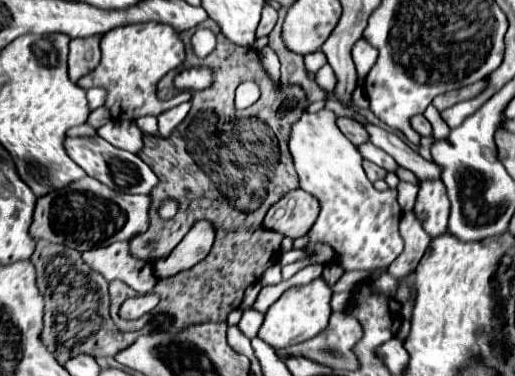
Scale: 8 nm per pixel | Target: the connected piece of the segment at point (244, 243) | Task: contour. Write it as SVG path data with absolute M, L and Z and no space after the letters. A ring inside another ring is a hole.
M206 19L200 27L218 31L218 45L206 59L198 59L190 43L194 29L182 31L180 39L186 45L186 61L182 63L182 69L208 65L214 69L214 83L204 91L192 91L192 109L170 137L144 135L144 149L138 155L158 175L160 183L150 193L150 227L146 233L130 241L130 253L154 263L158 257L168 255L200 219L210 221L220 239L214 239L208 257L200 265L174 277L160 279L152 291L160 297L160 303L136 321L124 321L118 315L120 303L134 297L134 291L122 281L112 281L110 315L120 331L140 331L156 315L168 315L178 329L198 323L226 321L226 315L240 307L246 287L256 283L258 275L280 259L280 243L284 237L262 225L268 207L288 191L300 187L288 151L288 137L290 127L306 113L306 93L300 87L276 85L270 75L266 75L258 51L254 47L230 43L212 19ZM248 79L258 83L262 95L252 107L238 111L234 107L234 89ZM284 105L288 105L288 109L282 111ZM266 173L280 173L280 185L278 181L268 179ZM166 197L178 201L178 213L172 219L162 219L158 215L158 207Z

